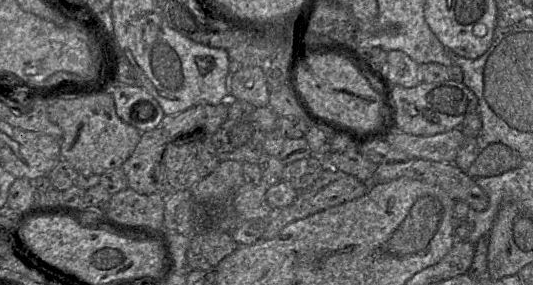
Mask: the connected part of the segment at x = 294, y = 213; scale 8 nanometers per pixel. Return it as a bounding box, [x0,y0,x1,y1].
[261,174,367,239]

